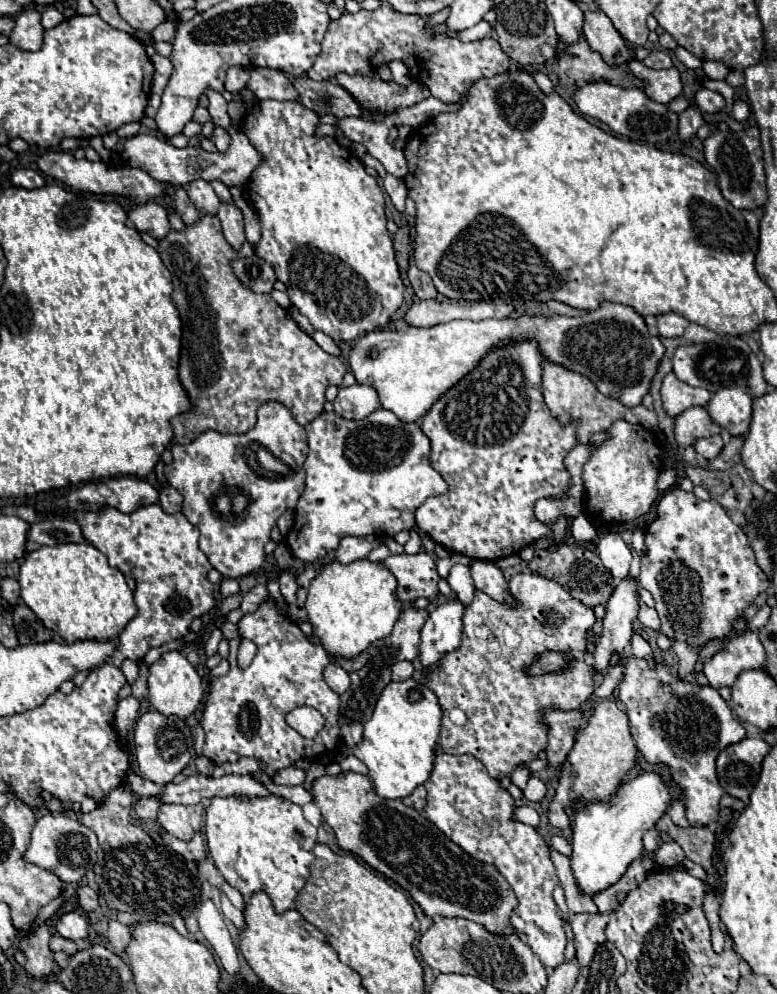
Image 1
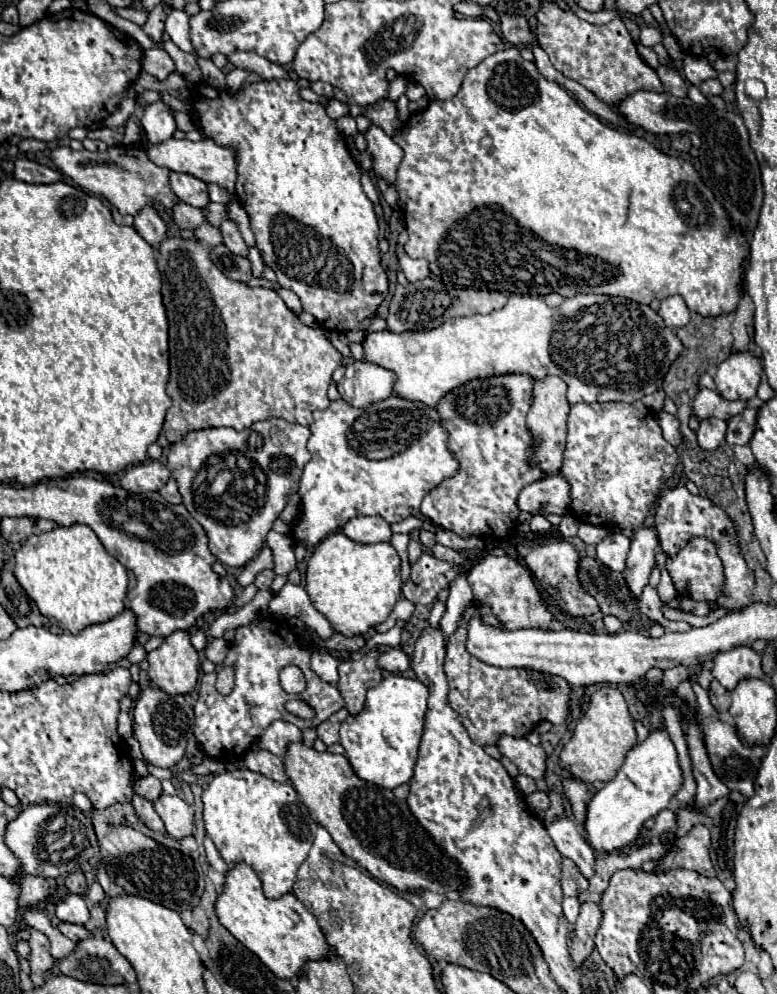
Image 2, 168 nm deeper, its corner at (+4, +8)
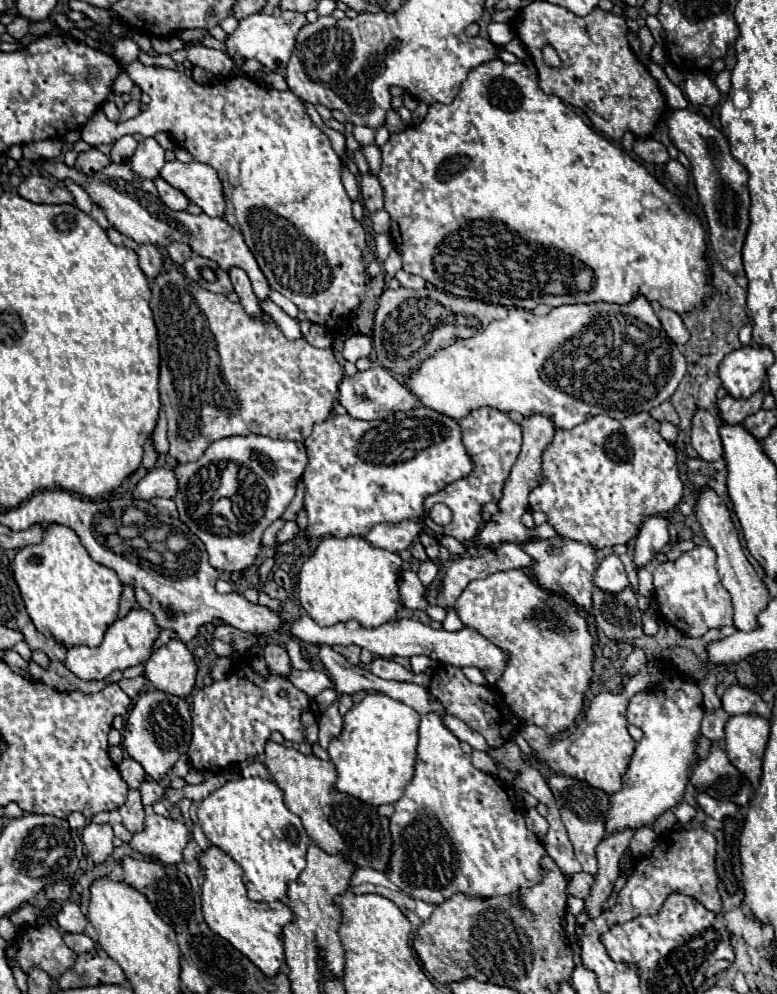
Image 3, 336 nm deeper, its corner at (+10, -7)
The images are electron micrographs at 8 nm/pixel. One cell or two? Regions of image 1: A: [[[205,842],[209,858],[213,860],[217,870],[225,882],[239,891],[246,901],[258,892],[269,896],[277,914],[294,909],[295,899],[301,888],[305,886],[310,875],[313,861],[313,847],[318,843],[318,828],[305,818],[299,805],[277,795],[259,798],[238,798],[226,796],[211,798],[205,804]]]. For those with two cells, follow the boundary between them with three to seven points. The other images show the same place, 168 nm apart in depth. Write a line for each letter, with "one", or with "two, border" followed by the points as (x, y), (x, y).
A: one

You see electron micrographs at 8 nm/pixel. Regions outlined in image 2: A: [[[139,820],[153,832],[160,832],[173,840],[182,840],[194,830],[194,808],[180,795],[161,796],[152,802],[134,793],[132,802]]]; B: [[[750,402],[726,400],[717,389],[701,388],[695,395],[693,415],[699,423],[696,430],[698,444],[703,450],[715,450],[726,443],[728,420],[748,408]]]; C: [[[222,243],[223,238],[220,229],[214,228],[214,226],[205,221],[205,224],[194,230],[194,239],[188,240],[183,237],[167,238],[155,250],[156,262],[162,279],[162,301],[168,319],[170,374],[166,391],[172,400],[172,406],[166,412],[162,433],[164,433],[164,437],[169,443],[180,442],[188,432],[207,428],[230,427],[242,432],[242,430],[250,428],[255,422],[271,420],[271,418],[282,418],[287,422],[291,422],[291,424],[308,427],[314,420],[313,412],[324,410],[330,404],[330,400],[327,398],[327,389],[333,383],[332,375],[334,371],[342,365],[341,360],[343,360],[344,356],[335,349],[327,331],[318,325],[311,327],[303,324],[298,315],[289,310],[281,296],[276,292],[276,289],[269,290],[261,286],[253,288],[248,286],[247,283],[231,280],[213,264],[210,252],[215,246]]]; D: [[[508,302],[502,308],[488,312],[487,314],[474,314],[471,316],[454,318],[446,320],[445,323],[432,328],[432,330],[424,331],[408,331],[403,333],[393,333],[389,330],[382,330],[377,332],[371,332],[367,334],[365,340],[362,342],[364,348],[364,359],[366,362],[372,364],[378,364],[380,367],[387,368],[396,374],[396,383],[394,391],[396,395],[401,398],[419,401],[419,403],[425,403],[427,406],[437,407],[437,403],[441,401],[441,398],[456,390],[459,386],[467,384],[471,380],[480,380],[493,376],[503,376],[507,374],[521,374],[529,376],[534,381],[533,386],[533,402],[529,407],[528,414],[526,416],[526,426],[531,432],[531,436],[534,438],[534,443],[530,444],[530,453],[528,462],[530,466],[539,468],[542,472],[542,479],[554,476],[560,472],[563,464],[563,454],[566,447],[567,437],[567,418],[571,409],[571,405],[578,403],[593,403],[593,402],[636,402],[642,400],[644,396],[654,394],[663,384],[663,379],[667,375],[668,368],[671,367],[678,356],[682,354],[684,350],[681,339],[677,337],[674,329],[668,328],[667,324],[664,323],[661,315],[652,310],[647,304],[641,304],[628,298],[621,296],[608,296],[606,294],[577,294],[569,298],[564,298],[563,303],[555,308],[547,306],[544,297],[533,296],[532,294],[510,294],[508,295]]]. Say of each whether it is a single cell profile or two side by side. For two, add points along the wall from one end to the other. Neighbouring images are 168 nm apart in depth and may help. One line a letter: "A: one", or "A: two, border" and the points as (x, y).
A: two, border (152, 802), (154, 811), (162, 821), (164, 832)
B: two, border (700, 421), (711, 416), (727, 421)
C: one
D: two, border (534, 381), (546, 375), (556, 375), (566, 385), (565, 396), (570, 405)

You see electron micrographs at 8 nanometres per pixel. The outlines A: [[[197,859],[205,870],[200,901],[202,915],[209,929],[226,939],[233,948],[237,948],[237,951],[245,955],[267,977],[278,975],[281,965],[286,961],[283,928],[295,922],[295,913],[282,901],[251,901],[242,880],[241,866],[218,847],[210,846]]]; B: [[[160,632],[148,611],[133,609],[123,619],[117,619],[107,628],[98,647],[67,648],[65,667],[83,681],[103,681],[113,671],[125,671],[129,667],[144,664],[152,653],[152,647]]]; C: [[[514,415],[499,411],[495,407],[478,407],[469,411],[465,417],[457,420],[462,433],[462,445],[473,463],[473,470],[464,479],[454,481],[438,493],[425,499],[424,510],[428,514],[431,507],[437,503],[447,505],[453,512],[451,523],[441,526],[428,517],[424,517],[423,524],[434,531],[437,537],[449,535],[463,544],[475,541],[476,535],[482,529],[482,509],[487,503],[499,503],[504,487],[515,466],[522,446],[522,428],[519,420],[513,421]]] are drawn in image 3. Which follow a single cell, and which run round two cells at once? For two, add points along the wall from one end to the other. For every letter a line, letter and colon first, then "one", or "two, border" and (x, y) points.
A: one
B: one
C: one

